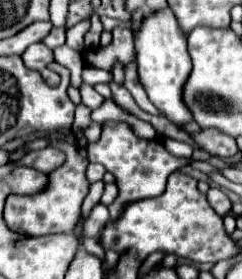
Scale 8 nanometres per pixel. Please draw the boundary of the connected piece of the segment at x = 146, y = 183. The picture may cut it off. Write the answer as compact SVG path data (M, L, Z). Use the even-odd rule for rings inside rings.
M105 121L101 137L95 143L89 143L87 155L89 155L91 163L101 163L109 173L115 175L115 185L119 187L119 195L109 205L111 221L117 221L121 211L129 203L161 195L165 191L167 177L173 171L177 171L177 169L181 169L181 167L185 167L185 165L189 165L193 161L193 159L171 155L163 147L161 139L141 139L141 137L137 137L133 133L133 129L123 121Z

